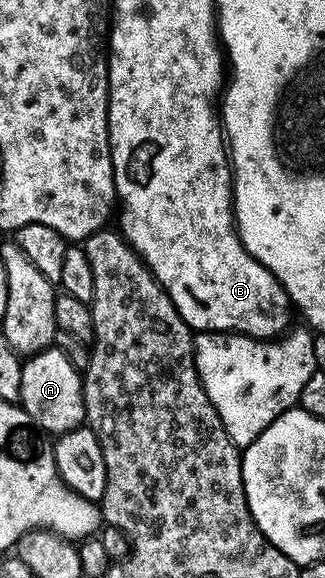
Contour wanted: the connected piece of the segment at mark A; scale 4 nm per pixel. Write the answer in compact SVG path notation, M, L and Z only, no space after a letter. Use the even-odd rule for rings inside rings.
M53 345L21 362L18 403L40 430L52 437L65 435L85 422L82 375L62 348Z

